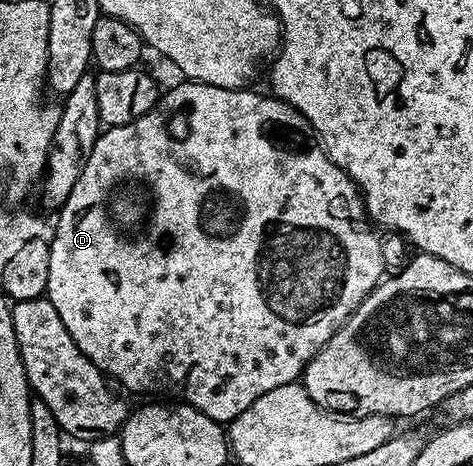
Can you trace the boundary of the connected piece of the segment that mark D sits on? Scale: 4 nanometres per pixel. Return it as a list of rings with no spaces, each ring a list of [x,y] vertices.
[[[194,82],[182,83],[176,88],[169,89],[168,92],[166,89],[160,95],[158,102],[145,114],[141,114],[141,118],[121,126],[107,126],[100,131],[92,154],[85,162],[81,176],[73,186],[67,200],[58,209],[59,220],[54,221],[55,237],[50,242],[51,253],[49,254],[49,274],[45,299],[53,302],[53,310],[57,310],[57,314],[61,314],[61,322],[65,322],[65,330],[69,330],[73,342],[77,342],[79,349],[95,363],[100,372],[106,374],[112,381],[120,380],[125,387],[132,388],[135,392],[168,392],[171,395],[168,397],[178,398],[182,403],[195,407],[201,414],[207,415],[219,425],[227,426],[245,410],[249,410],[249,406],[253,406],[253,402],[257,402],[257,398],[261,398],[261,394],[269,394],[269,390],[277,390],[277,386],[296,383],[302,377],[303,367],[321,351],[325,342],[329,342],[329,338],[333,338],[333,334],[349,319],[353,310],[357,310],[357,306],[361,306],[364,298],[375,289],[380,280],[384,279],[383,244],[379,241],[378,234],[380,235],[380,233],[373,227],[372,221],[363,207],[363,195],[360,194],[359,187],[351,181],[349,174],[345,174],[345,170],[341,170],[341,166],[337,166],[324,154],[323,147],[319,143],[314,139],[270,140],[267,137],[267,128],[273,127],[274,124],[287,124],[290,122],[291,116],[293,117],[292,109],[282,100],[271,94],[262,96],[259,92],[247,92],[251,90],[243,88],[218,88]]]

